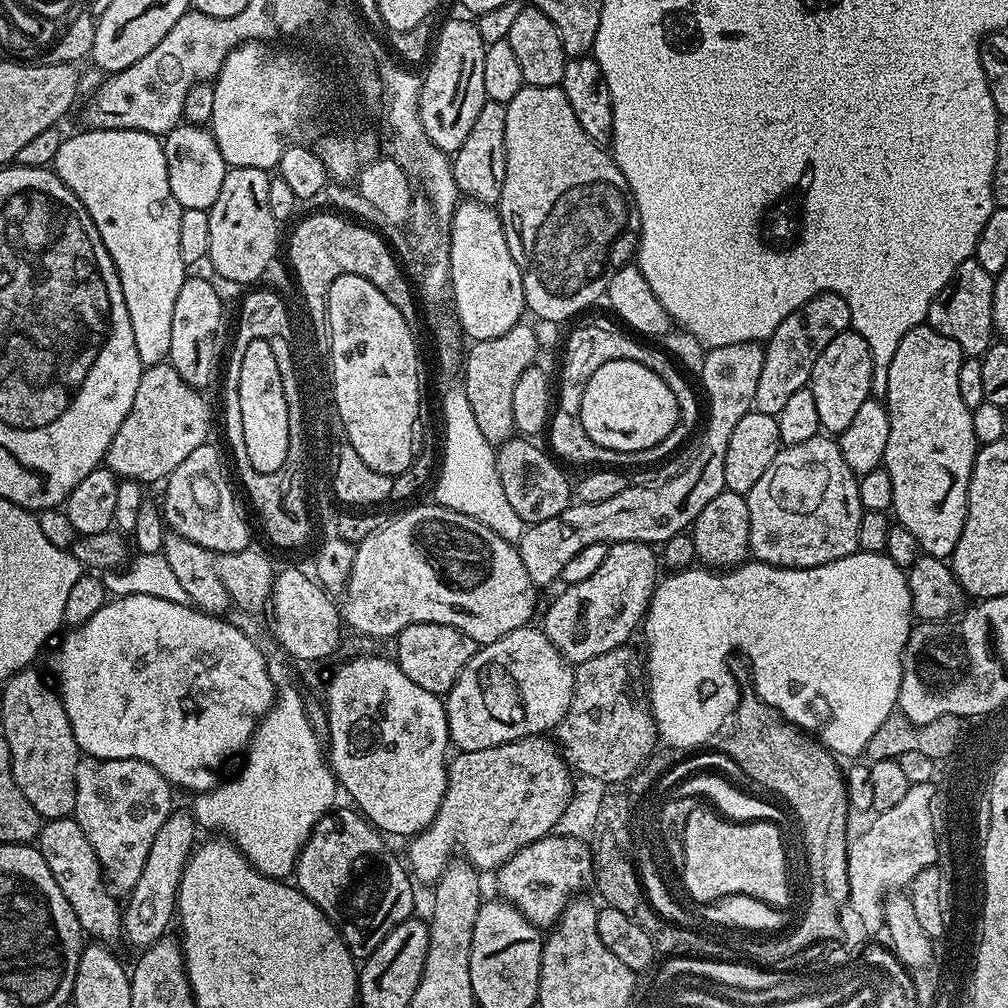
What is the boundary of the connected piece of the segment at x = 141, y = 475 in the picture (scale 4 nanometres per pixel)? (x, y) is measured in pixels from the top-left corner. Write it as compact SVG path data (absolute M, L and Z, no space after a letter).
M171 362L147 365L140 373L138 390L134 390L130 414L118 426L103 463L117 477L138 480L144 486L155 480L167 481L169 474L209 439L212 412L200 396L203 395L182 379Z

